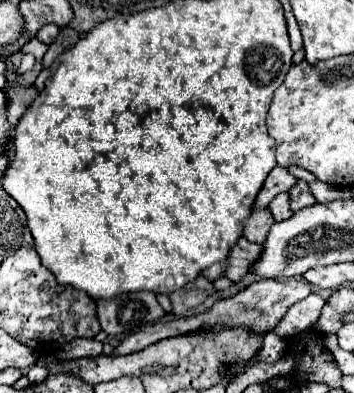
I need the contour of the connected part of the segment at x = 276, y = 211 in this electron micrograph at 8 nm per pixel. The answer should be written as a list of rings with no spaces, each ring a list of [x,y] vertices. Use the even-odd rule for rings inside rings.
[[[278,194],[278,196],[268,204],[268,210],[272,212],[274,222],[282,222],[284,218],[290,218],[290,216],[292,216],[292,212],[290,212],[288,194]]]

